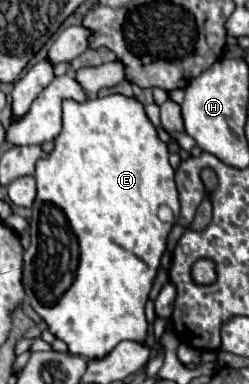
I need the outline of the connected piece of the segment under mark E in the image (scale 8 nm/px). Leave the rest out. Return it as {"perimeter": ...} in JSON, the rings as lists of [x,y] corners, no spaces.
{"perimeter":[[[111,93],[101,99],[85,99],[85,101],[63,101],[63,129],[53,141],[53,151],[37,161],[37,197],[33,203],[33,215],[29,219],[31,225],[31,247],[25,251],[25,267],[23,267],[23,285],[27,293],[27,301],[31,307],[43,317],[43,321],[49,325],[49,331],[63,339],[69,345],[69,351],[75,355],[85,357],[87,361],[95,357],[105,357],[119,341],[131,339],[131,341],[145,341],[147,335],[147,319],[145,319],[145,301],[149,297],[153,279],[157,275],[157,267],[161,261],[161,255],[165,251],[167,235],[173,227],[173,223],[163,223],[157,217],[157,211],[161,205],[171,207],[173,215],[179,215],[179,195],[175,187],[175,171],[169,165],[169,149],[159,139],[157,127],[149,121],[145,107],[135,97],[125,97],[119,93]]]}

